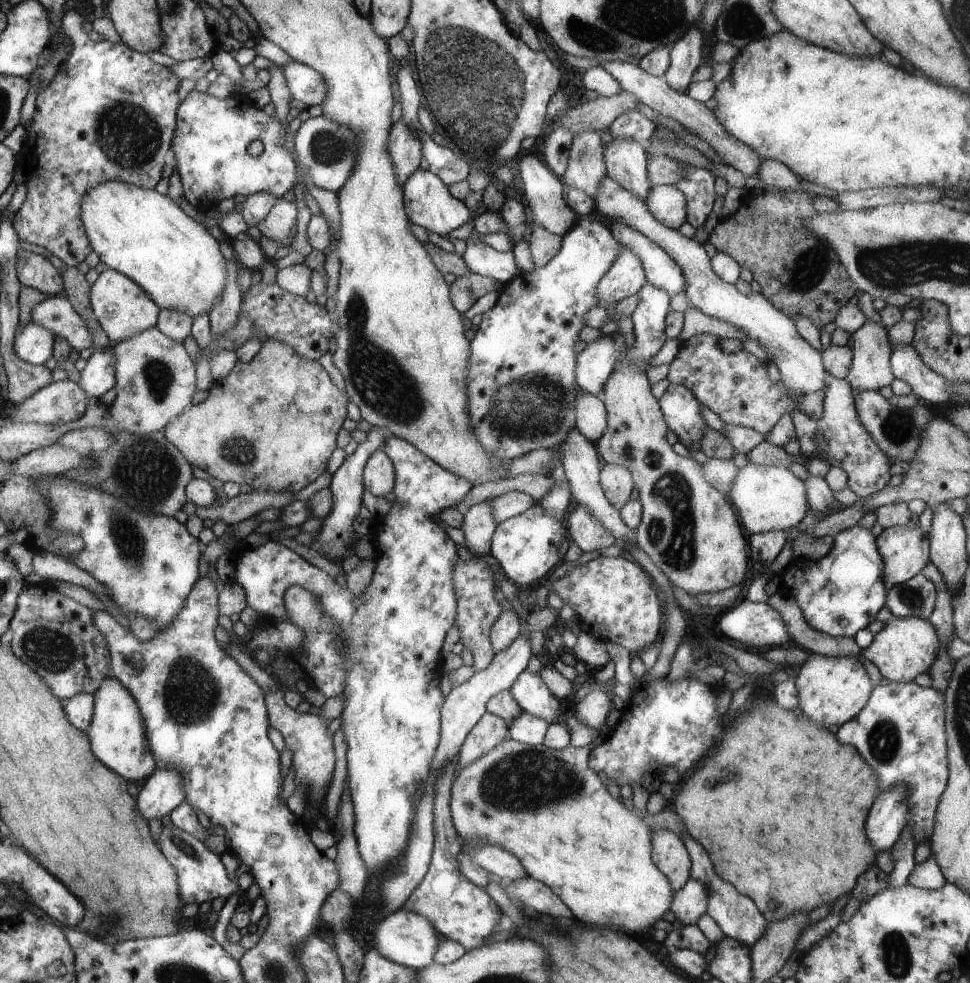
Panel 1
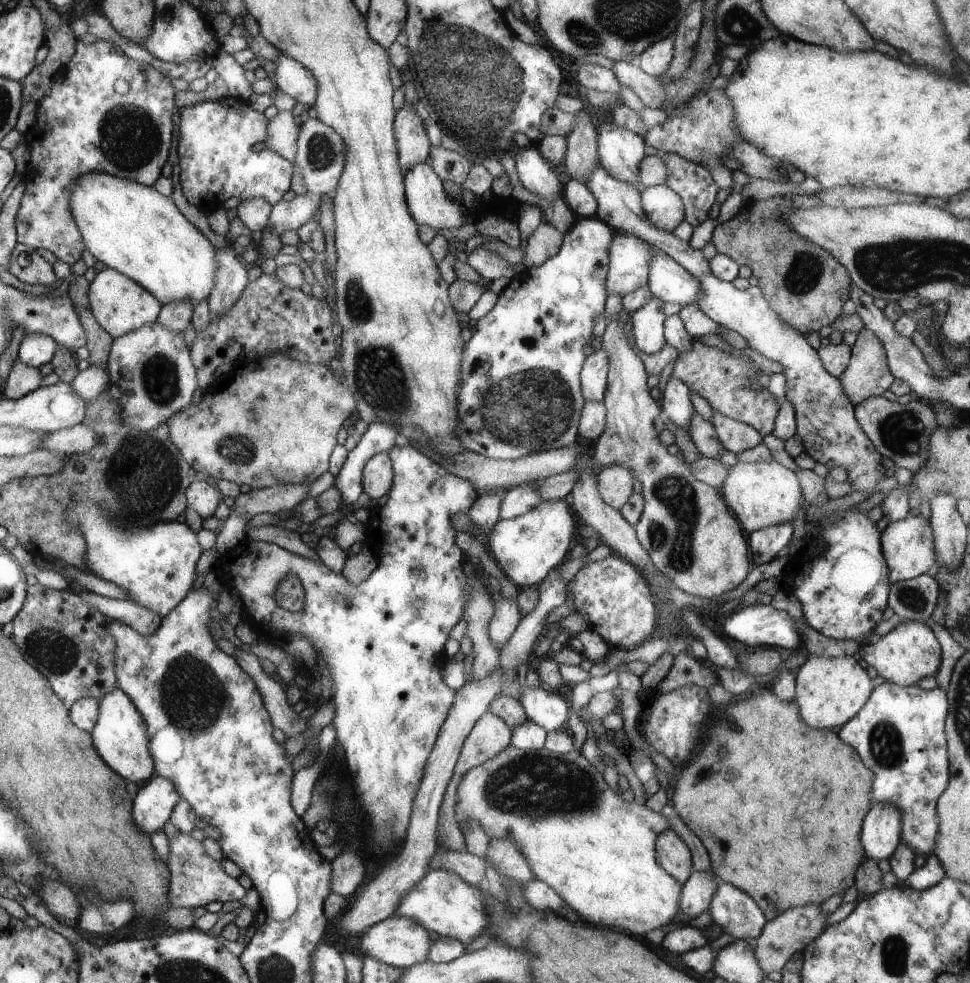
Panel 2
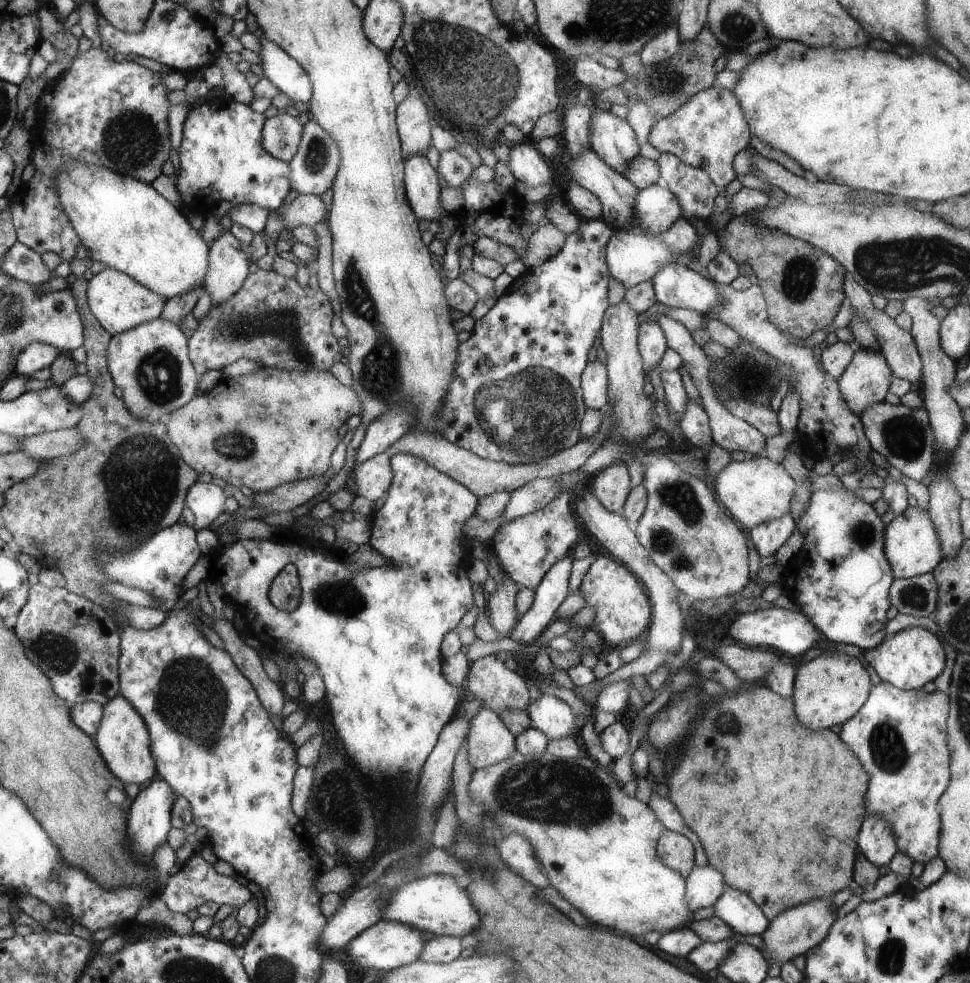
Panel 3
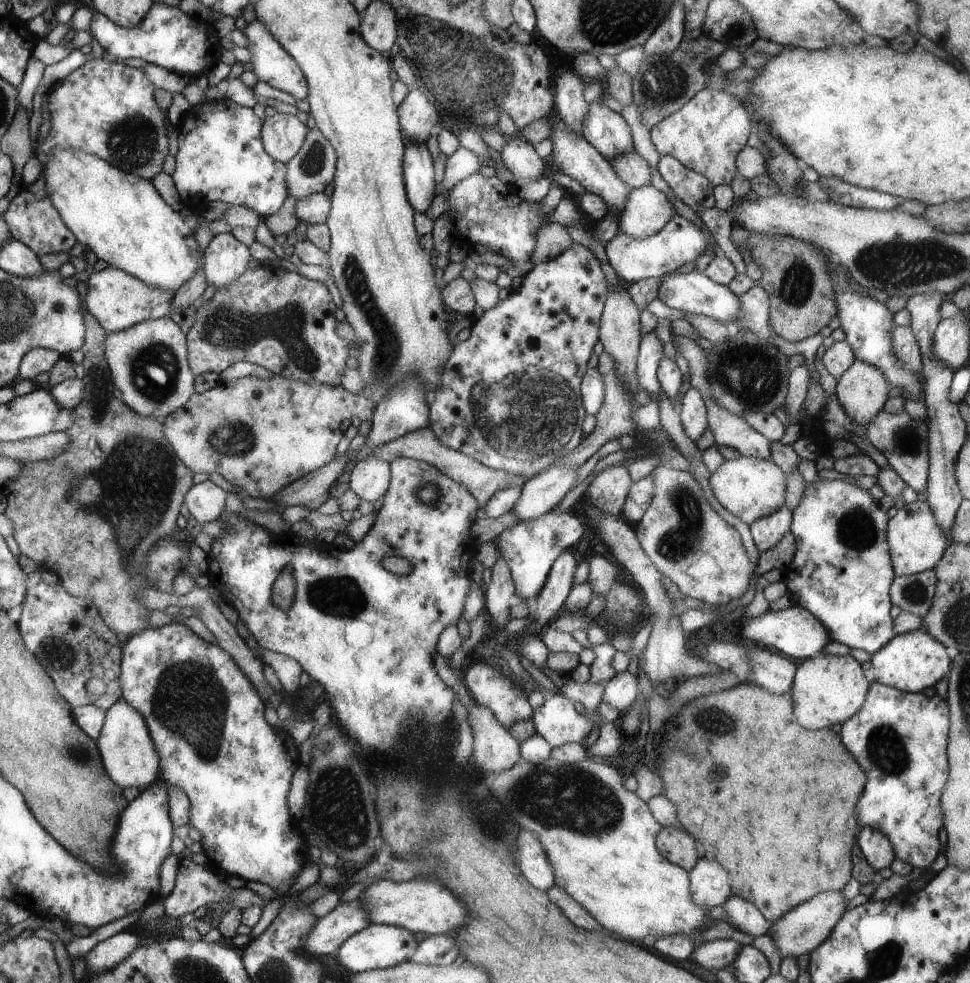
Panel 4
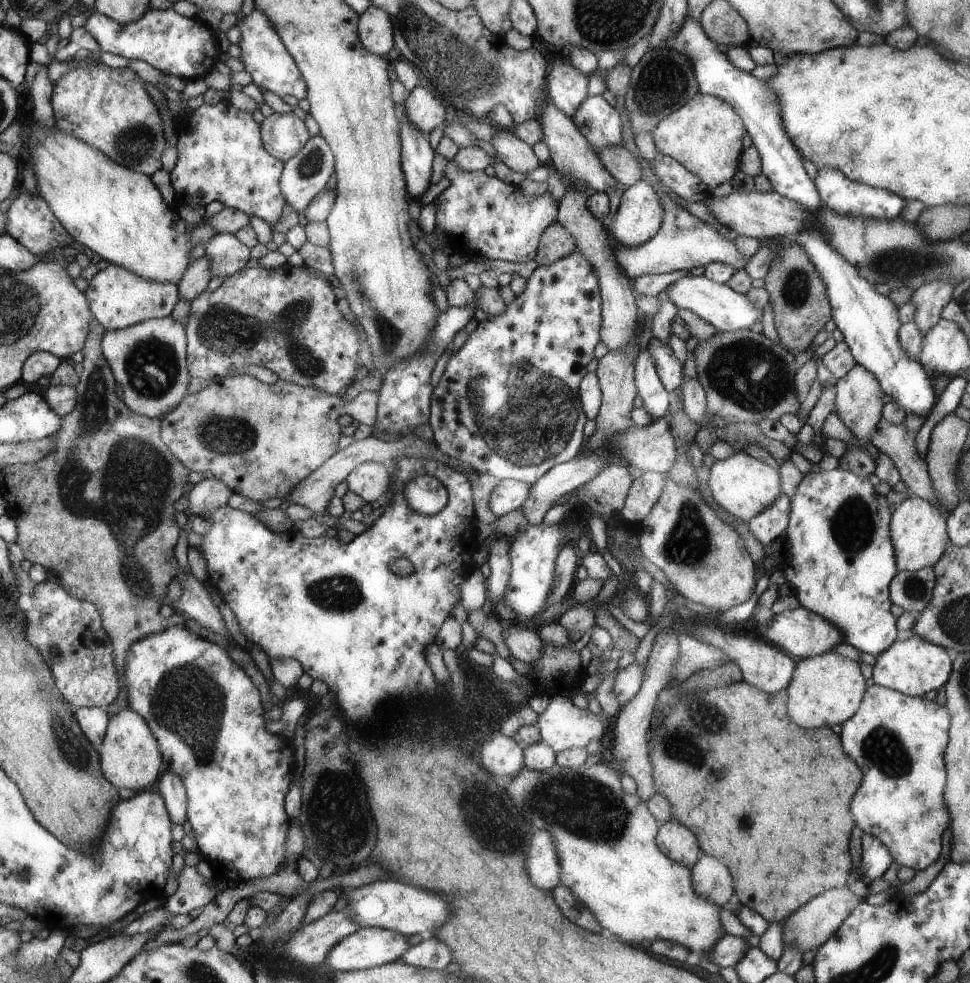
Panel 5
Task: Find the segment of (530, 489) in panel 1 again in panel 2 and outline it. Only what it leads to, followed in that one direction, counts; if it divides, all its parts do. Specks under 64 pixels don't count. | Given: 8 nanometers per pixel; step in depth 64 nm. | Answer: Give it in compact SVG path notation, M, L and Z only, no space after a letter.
M564 472L556 476L550 476L550 478L542 478L542 480L536 480L536 482L526 482L526 484L512 484L510 488L496 488L496 490L488 490L488 492L480 492L478 496L484 496L484 494L498 494L498 496L504 496L509 490L518 488L519 486L534 486L538 492L540 492L541 501L549 501L565 498L570 494L576 478L580 474L578 472Z

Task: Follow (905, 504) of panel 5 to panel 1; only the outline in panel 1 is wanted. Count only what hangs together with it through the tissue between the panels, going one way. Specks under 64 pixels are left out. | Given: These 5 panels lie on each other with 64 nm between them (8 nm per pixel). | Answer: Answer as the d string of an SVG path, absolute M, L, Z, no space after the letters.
M908 522L881 530L879 535L879 552L884 561L883 579L888 583L888 590L899 587L913 576L918 575L931 562L931 539L919 524Z

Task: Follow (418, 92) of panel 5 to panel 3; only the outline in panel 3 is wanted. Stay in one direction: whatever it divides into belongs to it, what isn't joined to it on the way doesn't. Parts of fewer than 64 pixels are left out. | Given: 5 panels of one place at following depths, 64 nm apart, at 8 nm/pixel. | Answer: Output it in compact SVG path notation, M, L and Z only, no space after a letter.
M414 92L400 103L398 127L402 137L403 155L426 156L431 146L432 114L424 100Z

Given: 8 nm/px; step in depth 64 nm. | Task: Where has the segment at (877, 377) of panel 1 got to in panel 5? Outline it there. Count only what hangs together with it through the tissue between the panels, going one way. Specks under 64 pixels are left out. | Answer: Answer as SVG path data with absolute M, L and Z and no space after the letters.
M856 364L846 376L837 379L835 410L839 418L846 425L846 428L852 432L854 442L848 443L846 454L840 459L844 469L852 471L860 476L870 476L875 474L876 462L870 456L866 446L870 444L870 436L874 426L882 418L882 407L884 402L882 398L886 392L880 388L880 382L874 378L872 372L868 372L864 366Z

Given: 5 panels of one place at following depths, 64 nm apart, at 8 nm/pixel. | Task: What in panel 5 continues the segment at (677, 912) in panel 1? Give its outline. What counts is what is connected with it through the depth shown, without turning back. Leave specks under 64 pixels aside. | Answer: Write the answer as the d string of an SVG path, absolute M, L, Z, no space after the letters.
M702 853L698 862L691 868L695 891L708 900L715 901L722 909L732 898L735 889L732 886L732 874L715 856Z

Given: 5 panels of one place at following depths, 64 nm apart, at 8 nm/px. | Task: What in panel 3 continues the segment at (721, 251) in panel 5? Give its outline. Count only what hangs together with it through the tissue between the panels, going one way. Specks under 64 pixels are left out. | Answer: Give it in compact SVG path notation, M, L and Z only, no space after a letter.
M683 216L672 224L672 228L668 228L666 232L661 232L658 236L640 236L635 232L614 230L614 235L607 244L607 259L612 277L622 283L627 291L638 284L650 281L660 268L676 261L676 254L678 256L693 254L692 248L696 248L698 244L700 244L700 238L695 225Z

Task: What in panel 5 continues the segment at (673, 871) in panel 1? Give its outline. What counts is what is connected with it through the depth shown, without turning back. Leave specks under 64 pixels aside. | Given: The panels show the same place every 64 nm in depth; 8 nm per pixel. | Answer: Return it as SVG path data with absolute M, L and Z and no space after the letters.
M676 819L659 825L656 842L670 860L685 864L688 868L692 868L702 855L699 837Z

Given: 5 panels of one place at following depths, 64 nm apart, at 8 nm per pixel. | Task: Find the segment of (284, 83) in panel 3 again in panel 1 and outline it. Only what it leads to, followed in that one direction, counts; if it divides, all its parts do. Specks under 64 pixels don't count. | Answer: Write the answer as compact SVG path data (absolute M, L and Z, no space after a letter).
M296 61L281 69L286 78L287 92L292 99L300 100L306 108L324 104L324 100L328 100L328 84L318 70Z

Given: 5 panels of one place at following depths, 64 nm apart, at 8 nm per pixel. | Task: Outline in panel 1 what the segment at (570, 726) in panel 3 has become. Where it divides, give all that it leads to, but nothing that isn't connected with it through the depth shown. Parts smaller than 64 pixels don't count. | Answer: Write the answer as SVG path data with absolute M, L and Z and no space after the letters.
M524 670L509 688L514 700L524 712L554 724L562 716L562 702L555 697L540 674Z

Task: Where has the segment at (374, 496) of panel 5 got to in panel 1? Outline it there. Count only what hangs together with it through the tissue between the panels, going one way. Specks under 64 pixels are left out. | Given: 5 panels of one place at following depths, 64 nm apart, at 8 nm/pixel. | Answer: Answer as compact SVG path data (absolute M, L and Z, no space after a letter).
M378 448L367 460L367 466L364 469L364 484L367 485L368 492L374 496L384 497L394 490L396 479L395 466L391 457Z

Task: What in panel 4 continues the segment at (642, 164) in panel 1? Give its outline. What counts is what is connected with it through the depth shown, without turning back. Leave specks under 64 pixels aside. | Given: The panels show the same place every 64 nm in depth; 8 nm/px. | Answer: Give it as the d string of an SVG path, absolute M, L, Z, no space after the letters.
M602 100L588 105L582 133L608 162L618 154L634 152L634 140L626 120L621 114L612 112Z

